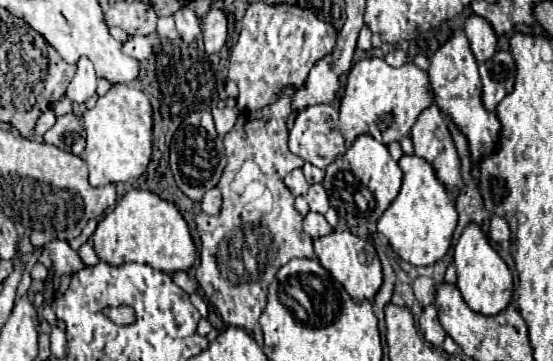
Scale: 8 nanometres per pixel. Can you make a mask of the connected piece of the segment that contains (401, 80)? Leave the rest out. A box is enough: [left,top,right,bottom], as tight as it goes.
[339,58,433,148]

